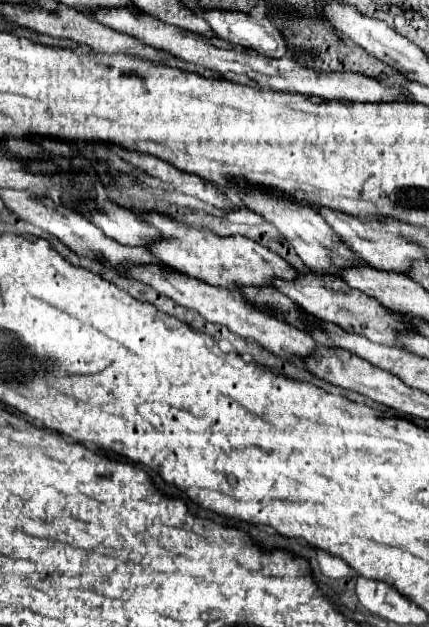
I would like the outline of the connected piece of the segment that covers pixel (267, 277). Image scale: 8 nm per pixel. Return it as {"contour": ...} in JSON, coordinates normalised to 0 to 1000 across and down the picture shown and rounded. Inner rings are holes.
{"contour":[[[338,340],[333,349],[343,349],[343,356],[352,356],[357,362],[380,365],[380,372],[399,375],[399,388],[371,388],[371,394],[361,397],[343,394],[361,410],[380,413],[380,419],[403,426],[408,432],[445,439],[497,458],[524,458],[538,464],[552,464],[562,458],[636,458],[641,445],[688,448],[697,442],[697,432],[683,429],[660,410],[650,410],[632,397],[576,378],[562,378],[562,375],[501,378],[492,372],[441,368],[427,356],[408,356],[394,346],[371,340]]]}

